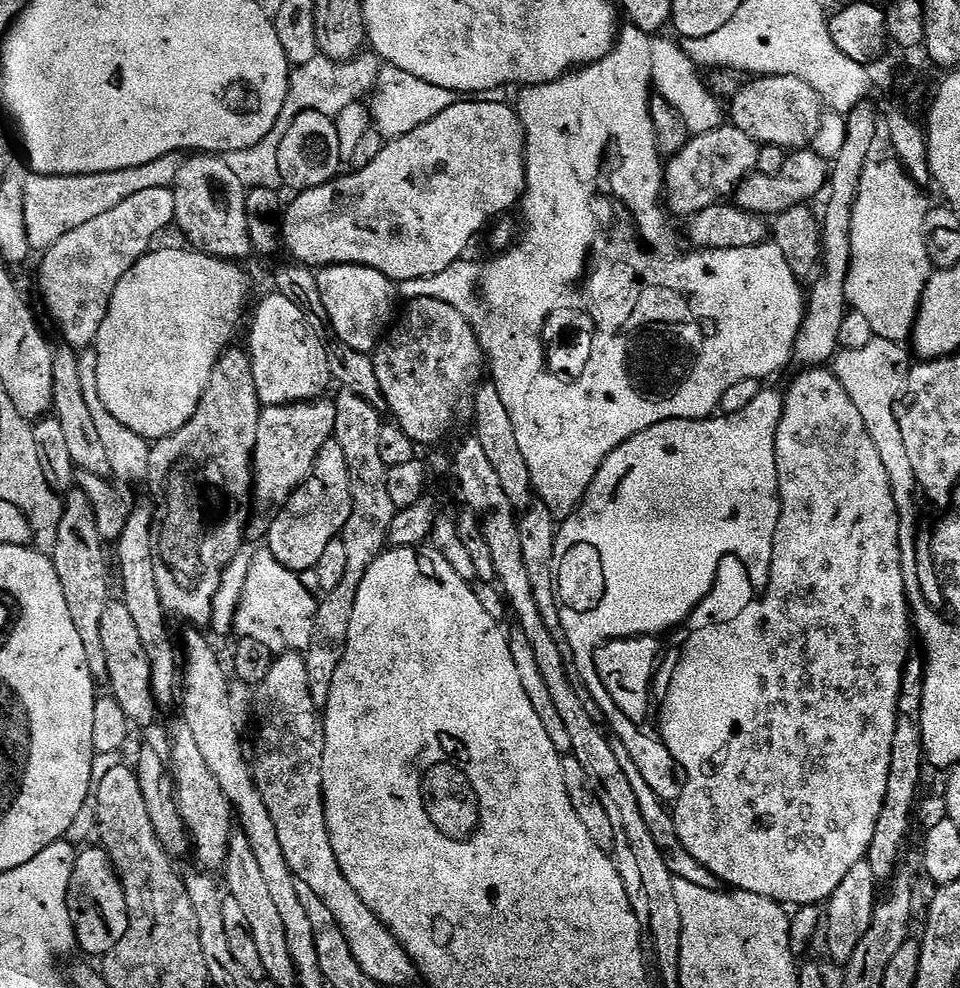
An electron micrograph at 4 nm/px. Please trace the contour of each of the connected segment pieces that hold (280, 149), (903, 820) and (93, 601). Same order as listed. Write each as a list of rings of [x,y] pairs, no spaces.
[[[300,110],[292,125],[279,137],[276,145],[276,175],[281,185],[292,190],[317,188],[329,184],[341,171],[342,161],[338,150],[338,136],[333,117],[322,112]]]
[[[909,659],[904,666],[904,677],[900,682],[900,704],[892,753],[890,754],[890,774],[886,782],[886,796],[882,812],[878,814],[878,824],[874,826],[874,836],[868,847],[866,862],[877,881],[887,881],[897,871],[900,850],[904,835],[908,832],[908,818],[912,814],[912,803],[916,800],[916,787],[920,784],[920,764],[924,760],[924,749],[920,747],[920,725],[917,717],[922,704],[922,686],[924,685],[924,661]]]
[[[72,491],[67,493],[68,500],[66,496],[62,504],[60,520],[54,529],[56,545],[52,548],[50,559],[58,574],[62,594],[66,594],[66,610],[70,610],[70,618],[74,622],[74,626],[78,626],[78,638],[82,638],[88,670],[93,681],[104,682],[108,679],[108,671],[106,670],[105,655],[102,654],[100,622],[104,608],[110,602],[108,568],[104,565],[105,545],[98,534],[98,526],[94,522],[90,502],[85,498],[83,492]]]

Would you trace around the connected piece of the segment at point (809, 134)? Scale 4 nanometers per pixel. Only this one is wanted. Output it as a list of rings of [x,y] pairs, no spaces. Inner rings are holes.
[[[756,76],[732,96],[730,122],[759,145],[804,150],[820,131],[822,101],[818,93],[797,76]]]

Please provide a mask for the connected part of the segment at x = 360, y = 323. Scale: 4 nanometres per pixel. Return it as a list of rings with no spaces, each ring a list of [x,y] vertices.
[[[332,264],[319,269],[315,275],[319,307],[326,312],[343,347],[354,353],[374,352],[380,338],[380,324],[389,316],[396,299],[393,281],[381,271],[361,264]]]

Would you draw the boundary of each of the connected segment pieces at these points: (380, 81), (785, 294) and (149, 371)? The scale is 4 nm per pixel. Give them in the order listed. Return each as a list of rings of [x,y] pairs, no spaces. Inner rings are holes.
[[[383,65],[370,94],[369,115],[372,126],[383,139],[396,139],[417,129],[419,125],[432,121],[442,110],[457,103],[457,100],[457,93],[422,82],[421,79],[392,65]]]
[[[624,26],[619,29],[618,35],[616,37],[615,44],[612,45],[611,52],[606,53],[602,59],[593,64],[585,64],[583,66],[577,67],[575,71],[566,76],[561,76],[559,80],[551,80],[548,84],[534,84],[523,89],[524,92],[520,96],[520,101],[514,104],[514,111],[520,118],[520,124],[524,127],[524,189],[522,191],[522,208],[524,204],[524,222],[522,232],[548,232],[548,312],[544,312],[544,318],[548,318],[552,312],[554,312],[554,306],[558,308],[566,308],[568,304],[566,302],[572,302],[572,306],[578,304],[578,308],[584,304],[586,306],[586,312],[588,316],[592,318],[592,322],[586,322],[582,324],[582,328],[556,328],[552,324],[548,324],[548,376],[544,376],[544,372],[540,372],[540,368],[536,368],[536,328],[540,328],[540,316],[532,316],[532,312],[542,312],[542,304],[532,304],[532,298],[524,298],[524,296],[504,296],[496,290],[490,288],[490,284],[486,280],[482,279],[482,274],[484,273],[483,267],[478,263],[474,264],[469,258],[461,258],[453,262],[450,266],[446,266],[446,270],[442,270],[442,274],[434,274],[433,276],[427,276],[426,278],[414,278],[413,280],[401,280],[398,284],[399,295],[405,301],[417,300],[418,298],[438,298],[442,302],[446,302],[450,306],[454,306],[454,310],[458,310],[458,314],[462,314],[466,318],[466,322],[474,330],[476,335],[476,340],[480,344],[481,350],[484,351],[487,363],[492,364],[492,376],[490,376],[491,383],[495,384],[498,394],[502,398],[502,406],[506,408],[506,414],[510,416],[510,422],[514,426],[514,438],[518,438],[518,450],[522,450],[522,458],[526,460],[526,466],[530,472],[530,478],[532,479],[532,491],[534,493],[535,499],[542,505],[545,512],[552,517],[553,521],[563,522],[568,519],[570,513],[575,509],[576,505],[580,503],[583,499],[585,492],[588,491],[589,485],[592,484],[593,477],[596,476],[597,469],[600,468],[600,464],[604,461],[611,452],[618,447],[622,442],[626,442],[630,438],[634,438],[634,434],[638,434],[642,430],[646,430],[650,426],[654,426],[658,422],[666,422],[667,420],[707,420],[709,416],[713,415],[719,409],[720,399],[722,394],[726,394],[726,390],[730,390],[730,386],[734,386],[734,382],[739,380],[759,380],[761,382],[767,381],[767,376],[772,376],[780,367],[783,366],[787,360],[790,360],[790,355],[792,353],[792,346],[796,341],[796,329],[802,319],[802,290],[800,292],[799,288],[796,286],[798,283],[797,277],[793,275],[791,268],[787,266],[786,260],[784,260],[782,254],[777,250],[772,242],[765,242],[759,244],[758,246],[742,246],[738,250],[710,250],[709,252],[703,250],[688,250],[685,256],[680,256],[680,252],[676,249],[676,244],[672,241],[672,236],[668,233],[668,228],[664,224],[660,224],[656,228],[656,223],[660,220],[660,208],[662,212],[662,191],[664,182],[664,170],[665,165],[662,163],[662,157],[659,150],[656,148],[656,135],[652,130],[652,111],[650,109],[650,95],[648,96],[648,87],[653,84],[657,88],[657,93],[662,94],[662,98],[666,103],[672,105],[675,108],[676,113],[684,119],[685,124],[689,125],[693,133],[698,133],[705,131],[713,127],[714,122],[721,119],[720,116],[720,104],[715,100],[714,97],[708,93],[707,88],[700,82],[701,72],[698,69],[698,65],[694,63],[687,56],[683,50],[683,47],[675,39],[667,40],[664,34],[649,35],[649,33],[644,32],[640,28],[634,28],[631,26]],[[554,346],[570,346],[576,354],[574,358],[574,364],[572,364],[572,373],[568,372],[568,366],[565,368],[554,368],[552,366],[552,348]]]
[[[164,248],[161,252],[149,251],[148,255],[139,260],[130,271],[118,282],[114,294],[108,303],[108,313],[96,335],[94,351],[96,351],[96,393],[106,410],[122,426],[134,430],[143,440],[155,442],[182,430],[186,422],[194,414],[198,402],[208,385],[210,374],[216,369],[216,361],[225,355],[228,343],[232,340],[232,331],[240,320],[240,311],[244,308],[244,299],[248,296],[248,276],[239,263],[230,260],[220,260],[217,256],[208,256],[204,252],[184,248]]]

